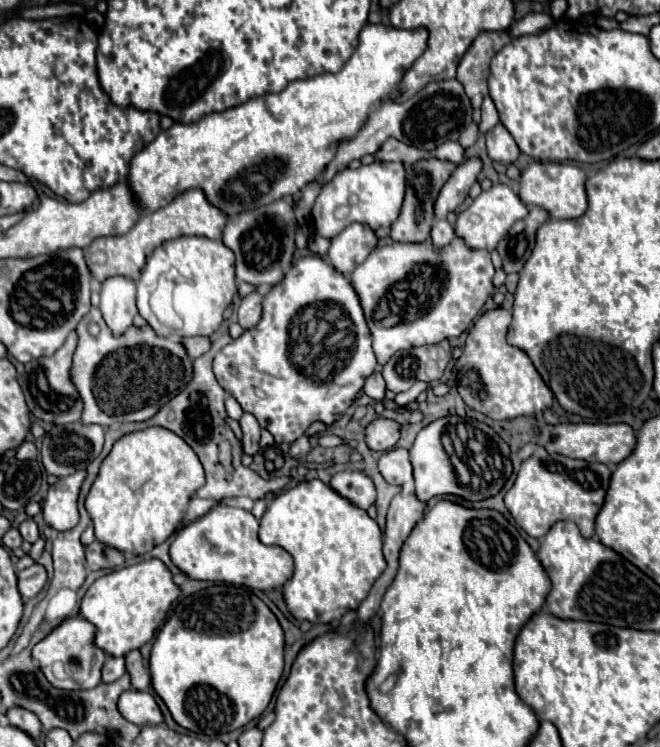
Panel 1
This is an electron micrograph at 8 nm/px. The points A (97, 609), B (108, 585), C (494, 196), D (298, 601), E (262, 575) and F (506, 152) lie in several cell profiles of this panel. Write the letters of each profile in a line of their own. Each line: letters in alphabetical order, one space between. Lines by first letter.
A B
C
D
E
F

